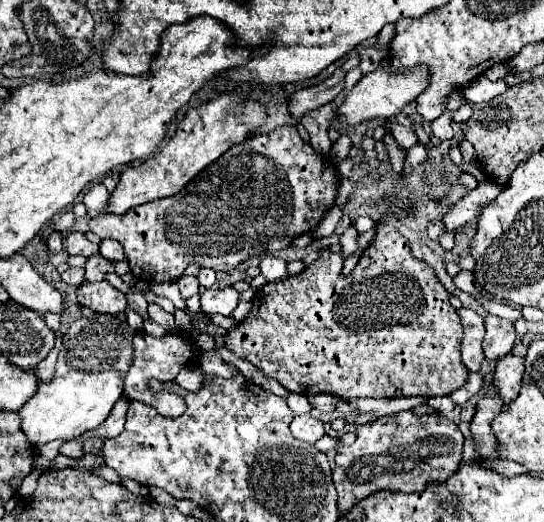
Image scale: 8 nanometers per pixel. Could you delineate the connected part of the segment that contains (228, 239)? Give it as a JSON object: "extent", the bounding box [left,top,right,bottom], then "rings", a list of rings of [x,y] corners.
{"extent":[89,125,339,281],"rings":[[[283,125],[271,133],[251,135],[247,141],[233,145],[171,199],[149,201],[123,215],[99,213],[89,221],[89,229],[101,239],[117,239],[125,249],[133,275],[141,281],[177,281],[185,267],[193,263],[215,271],[233,271],[253,255],[287,249],[295,237],[317,229],[325,213],[335,205],[339,185],[333,159],[317,153],[309,143],[305,143],[295,125]]]}

